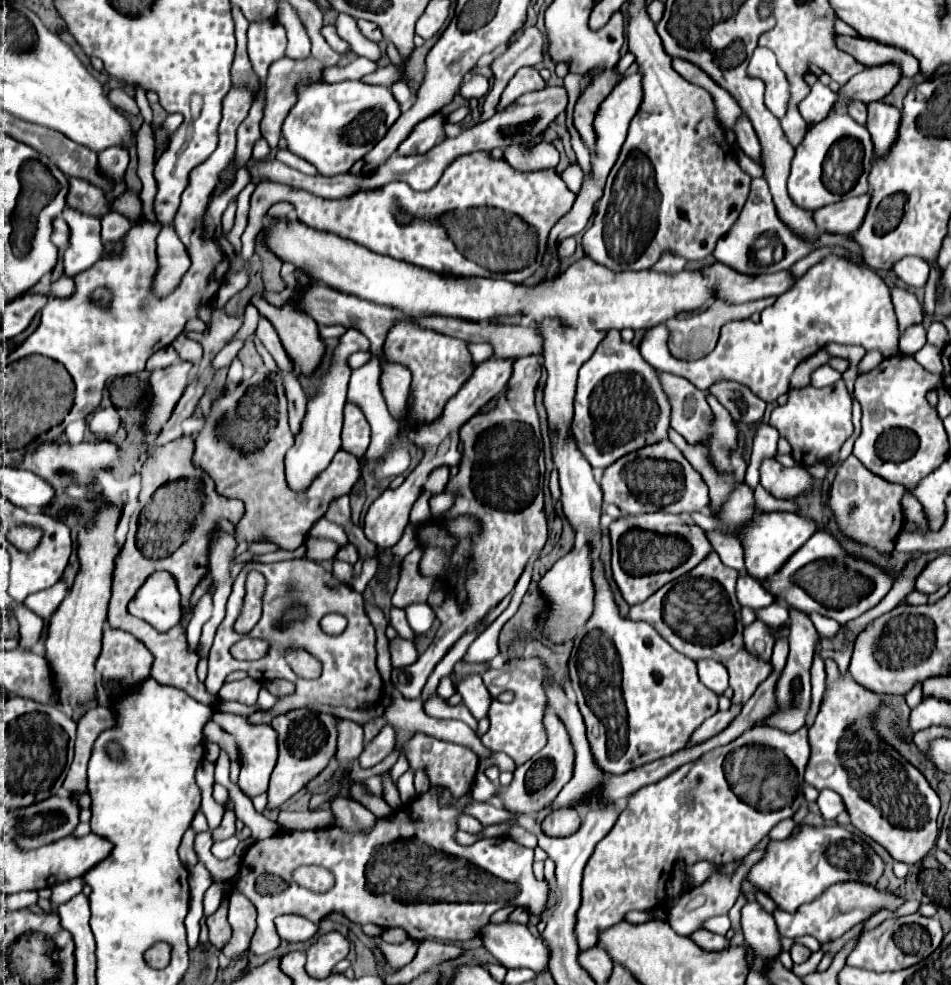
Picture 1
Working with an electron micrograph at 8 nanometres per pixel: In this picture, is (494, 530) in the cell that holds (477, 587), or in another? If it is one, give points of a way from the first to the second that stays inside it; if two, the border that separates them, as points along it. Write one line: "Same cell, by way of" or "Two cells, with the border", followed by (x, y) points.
Same cell, by way of (489, 561)

